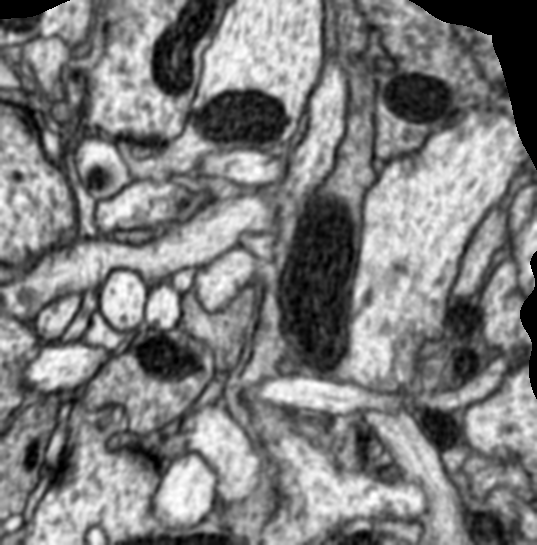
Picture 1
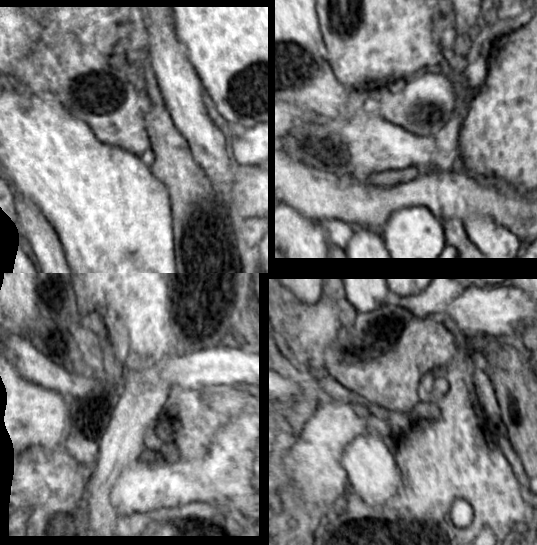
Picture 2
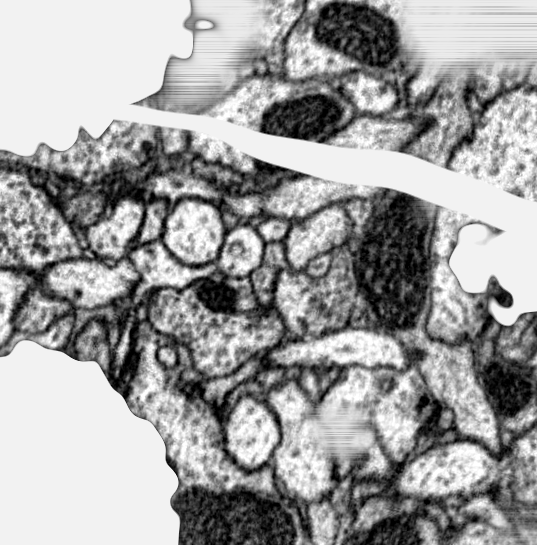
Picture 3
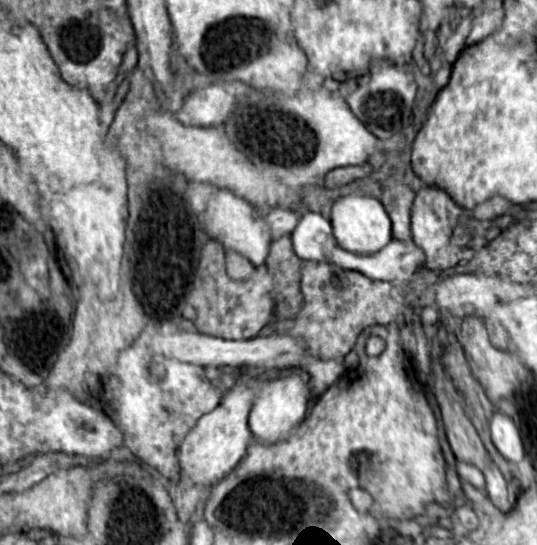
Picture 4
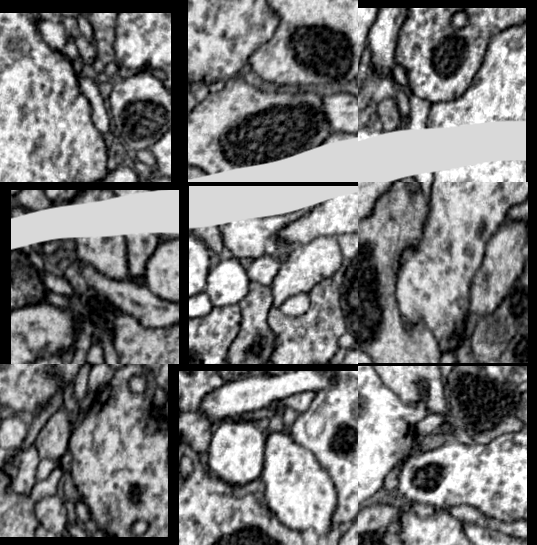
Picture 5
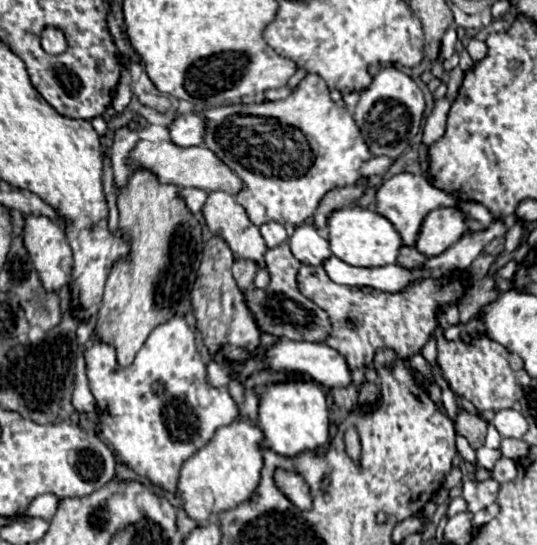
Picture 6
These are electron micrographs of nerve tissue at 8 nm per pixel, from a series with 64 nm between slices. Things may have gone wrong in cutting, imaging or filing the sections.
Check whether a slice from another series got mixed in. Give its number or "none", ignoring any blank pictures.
none

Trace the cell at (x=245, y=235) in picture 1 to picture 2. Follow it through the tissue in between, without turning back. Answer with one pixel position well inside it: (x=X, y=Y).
(x=253, y=232)

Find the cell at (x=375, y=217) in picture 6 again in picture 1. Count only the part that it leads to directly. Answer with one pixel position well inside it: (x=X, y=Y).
(x=122, y=300)

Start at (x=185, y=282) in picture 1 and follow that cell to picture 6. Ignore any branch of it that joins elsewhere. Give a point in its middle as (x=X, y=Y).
(x=273, y=233)

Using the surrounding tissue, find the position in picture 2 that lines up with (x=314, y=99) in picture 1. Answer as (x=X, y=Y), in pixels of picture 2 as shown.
(x=195, y=83)

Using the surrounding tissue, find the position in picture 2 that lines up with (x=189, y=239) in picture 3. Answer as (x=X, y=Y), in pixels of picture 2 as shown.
(x=416, y=244)

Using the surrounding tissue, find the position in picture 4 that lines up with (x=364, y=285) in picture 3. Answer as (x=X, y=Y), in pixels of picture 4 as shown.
(x=188, y=282)

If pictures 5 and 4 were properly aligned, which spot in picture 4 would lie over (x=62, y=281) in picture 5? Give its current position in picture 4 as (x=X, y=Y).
(x=466, y=250)

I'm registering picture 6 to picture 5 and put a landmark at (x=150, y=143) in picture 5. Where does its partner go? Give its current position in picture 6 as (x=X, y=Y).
(x=376, y=151)

